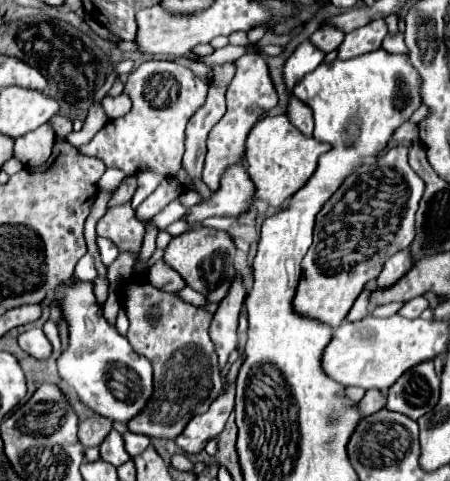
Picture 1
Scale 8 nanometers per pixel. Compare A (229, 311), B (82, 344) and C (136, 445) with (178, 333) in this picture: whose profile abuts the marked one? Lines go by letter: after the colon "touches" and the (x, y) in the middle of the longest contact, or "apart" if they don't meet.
A: touches (213, 342)
B: touches (152, 376)
C: touches (140, 433)

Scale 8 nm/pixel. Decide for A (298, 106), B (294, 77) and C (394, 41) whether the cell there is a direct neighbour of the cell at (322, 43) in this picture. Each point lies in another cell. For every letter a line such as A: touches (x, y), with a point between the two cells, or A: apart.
A: apart
B: touches (315, 46)
C: apart

